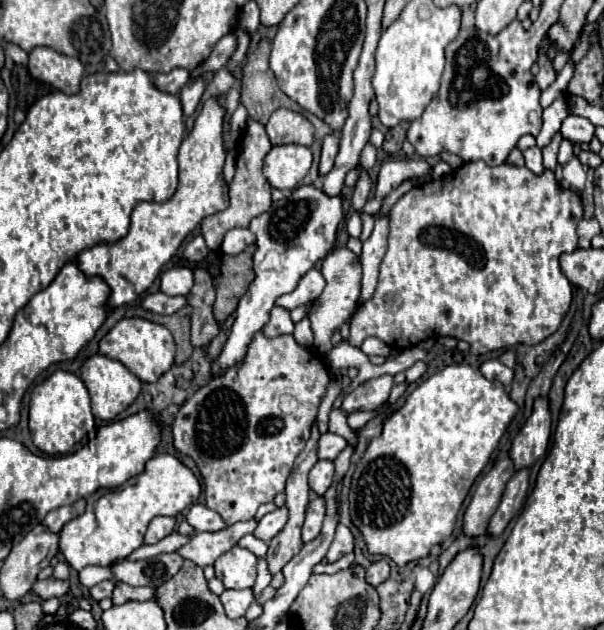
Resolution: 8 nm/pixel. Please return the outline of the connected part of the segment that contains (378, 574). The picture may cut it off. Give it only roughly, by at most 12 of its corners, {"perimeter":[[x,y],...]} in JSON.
{"perimeter":[[376,561],[366,569],[366,581],[380,585],[390,575],[388,561]]}

